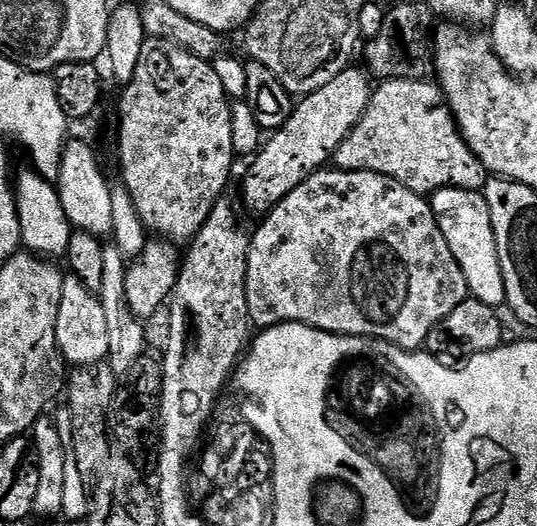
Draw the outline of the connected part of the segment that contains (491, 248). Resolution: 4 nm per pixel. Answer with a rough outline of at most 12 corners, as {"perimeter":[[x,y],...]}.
{"perimeter":[[483,191],[432,193],[434,218],[471,299],[506,301]]}

